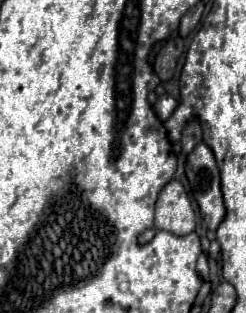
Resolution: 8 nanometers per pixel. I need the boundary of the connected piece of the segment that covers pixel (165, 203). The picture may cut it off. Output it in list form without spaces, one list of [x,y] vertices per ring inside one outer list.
[[[172,179],[158,195],[154,228],[140,235],[139,243],[148,243],[158,231],[170,231],[174,235],[188,235],[196,227],[194,209],[178,179]]]

